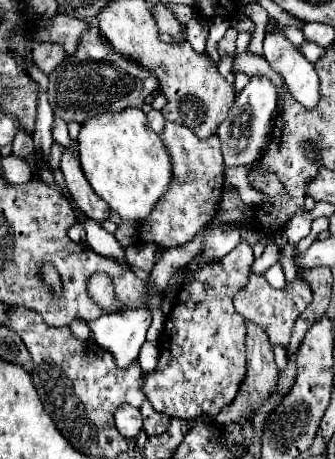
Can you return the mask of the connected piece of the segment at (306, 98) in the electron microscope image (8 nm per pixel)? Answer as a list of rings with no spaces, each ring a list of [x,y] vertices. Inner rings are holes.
[[[269,31],[263,41],[263,57],[269,61],[271,69],[279,73],[289,85],[291,95],[307,109],[315,107],[319,101],[319,77],[313,63],[293,47],[293,43],[283,35],[283,31]]]

